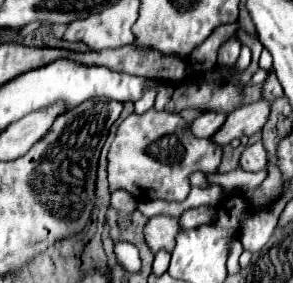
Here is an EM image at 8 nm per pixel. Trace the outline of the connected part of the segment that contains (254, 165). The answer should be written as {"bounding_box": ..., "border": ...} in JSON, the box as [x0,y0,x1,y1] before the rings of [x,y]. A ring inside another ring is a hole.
{"bounding_box":[241,142,267,172],"border":[[[255,142],[253,146],[249,146],[241,156],[241,168],[243,170],[259,172],[265,168],[265,164],[267,164],[267,150],[261,142]]]}

